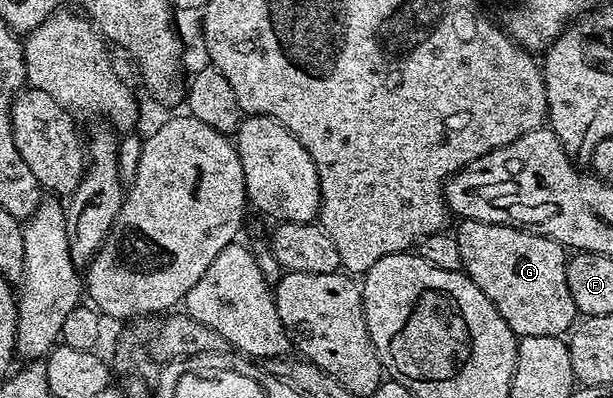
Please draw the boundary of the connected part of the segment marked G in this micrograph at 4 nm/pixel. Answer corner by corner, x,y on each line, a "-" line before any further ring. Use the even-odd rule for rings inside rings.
460,219
458,223
459,229
454,229
453,235
461,250
462,271
483,291
485,298
489,298
489,302
497,306
497,314
505,318
516,337
563,336
572,331
577,313
567,281
569,256
562,244
542,231
515,228
511,224
490,224
464,219

